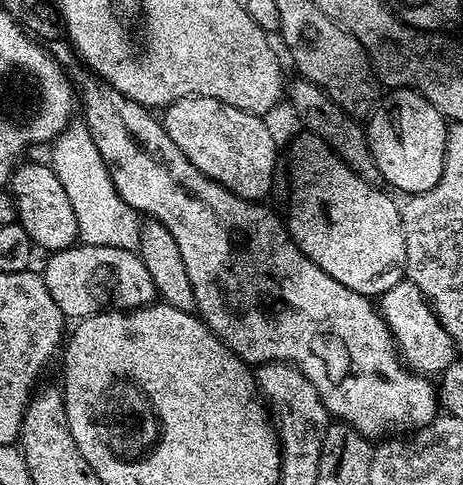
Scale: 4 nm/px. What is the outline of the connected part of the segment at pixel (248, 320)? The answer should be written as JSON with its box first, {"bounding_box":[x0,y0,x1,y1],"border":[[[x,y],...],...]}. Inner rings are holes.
{"bounding_box":[72,70,440,438],"border":[[[81,70],[75,76],[72,76],[73,83],[76,85],[76,96],[80,101],[80,116],[86,125],[88,134],[92,142],[96,142],[96,150],[100,150],[100,158],[110,171],[112,182],[120,194],[120,198],[135,212],[151,220],[159,220],[172,234],[177,248],[180,250],[180,258],[184,258],[184,270],[188,270],[188,282],[192,284],[192,294],[196,294],[197,315],[206,323],[214,333],[219,336],[226,345],[231,348],[241,360],[246,361],[251,366],[259,364],[269,364],[271,362],[285,362],[295,366],[307,366],[306,364],[330,364],[330,396],[328,392],[328,411],[335,421],[350,424],[367,438],[390,438],[395,434],[409,434],[417,429],[431,424],[435,416],[439,415],[440,405],[438,403],[438,393],[435,385],[427,377],[413,372],[404,363],[399,351],[398,345],[394,343],[394,337],[390,335],[390,328],[386,325],[386,319],[382,317],[381,311],[376,307],[375,301],[369,296],[361,296],[356,290],[348,290],[348,286],[340,286],[336,278],[324,274],[316,262],[312,262],[303,252],[298,249],[294,239],[290,237],[287,225],[278,221],[278,216],[273,212],[273,207],[265,208],[265,203],[245,200],[236,194],[232,194],[220,182],[205,176],[168,138],[165,128],[162,126],[161,119],[151,109],[143,104],[137,104],[132,98],[120,94],[111,86],[103,82],[97,75],[89,71]]]}

